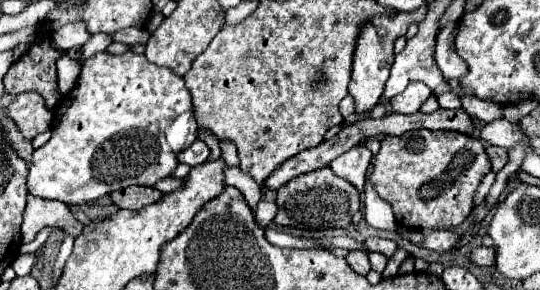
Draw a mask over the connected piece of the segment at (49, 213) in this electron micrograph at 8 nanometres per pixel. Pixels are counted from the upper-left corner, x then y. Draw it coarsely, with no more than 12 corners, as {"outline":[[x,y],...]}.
{"outline":[[29,194],[21,226],[31,242],[45,226],[61,226],[71,236],[83,232],[67,204]]}

